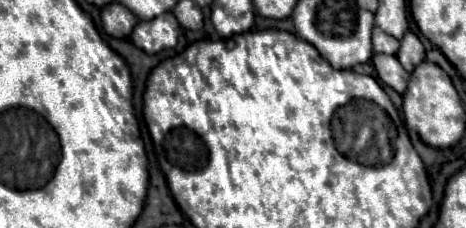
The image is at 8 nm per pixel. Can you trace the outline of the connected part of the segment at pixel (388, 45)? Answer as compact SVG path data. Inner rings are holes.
M374 27L372 31L372 49L374 53L386 53L386 55L396 55L398 53L398 45L400 41L382 33L382 29Z

